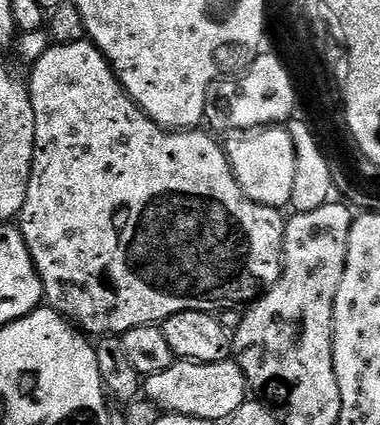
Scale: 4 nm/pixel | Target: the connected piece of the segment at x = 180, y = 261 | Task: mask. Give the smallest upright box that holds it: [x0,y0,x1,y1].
[19,39,286,335]

